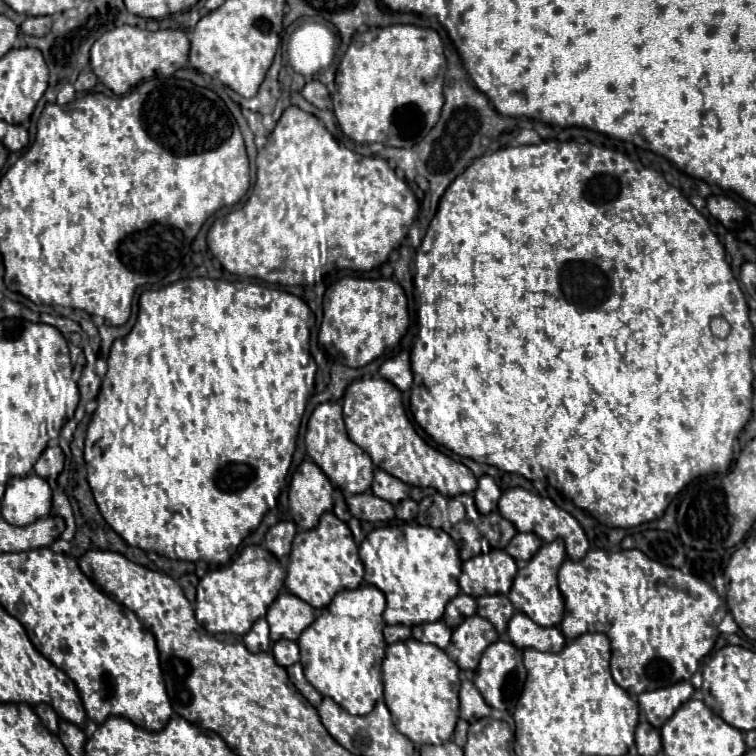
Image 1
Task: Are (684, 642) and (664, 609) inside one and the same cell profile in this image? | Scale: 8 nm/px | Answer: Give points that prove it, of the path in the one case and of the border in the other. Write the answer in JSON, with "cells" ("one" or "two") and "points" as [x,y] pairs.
{"cells":"one","points":[[686,635],[675,625],[670,621]]}

